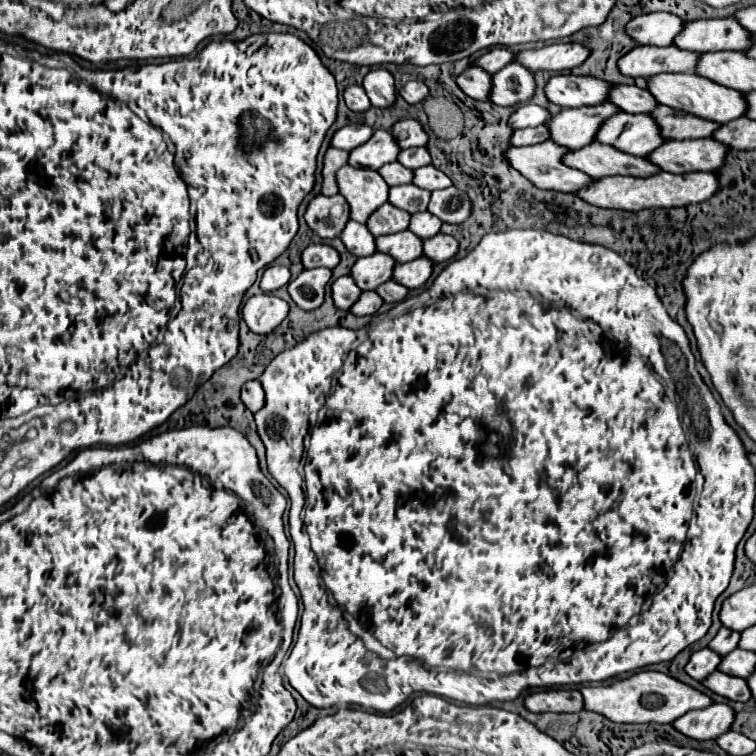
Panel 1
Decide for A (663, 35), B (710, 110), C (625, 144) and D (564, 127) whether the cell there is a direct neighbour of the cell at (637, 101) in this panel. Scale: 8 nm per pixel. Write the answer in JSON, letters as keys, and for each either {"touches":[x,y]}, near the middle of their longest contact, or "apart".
{"A":"apart","B":{"touches":[652,95]},"C":{"touches":[634,113]},"D":{"touches":[613,104]}}

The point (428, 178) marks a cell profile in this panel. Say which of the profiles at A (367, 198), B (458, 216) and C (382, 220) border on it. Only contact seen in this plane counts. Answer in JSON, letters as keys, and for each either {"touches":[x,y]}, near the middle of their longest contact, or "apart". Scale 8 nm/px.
{"A":"apart","B":{"touches":[440,189]},"C":"apart"}

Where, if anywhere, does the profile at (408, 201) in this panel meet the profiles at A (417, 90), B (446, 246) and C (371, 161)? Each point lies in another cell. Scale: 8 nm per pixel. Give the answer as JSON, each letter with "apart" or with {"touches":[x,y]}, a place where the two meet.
{"A":"apart","B":"apart","C":"apart"}

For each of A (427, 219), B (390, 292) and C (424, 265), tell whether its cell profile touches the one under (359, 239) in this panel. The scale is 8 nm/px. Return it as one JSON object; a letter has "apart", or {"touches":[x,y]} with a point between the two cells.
{"A":"apart","B":"apart","C":"apart"}

